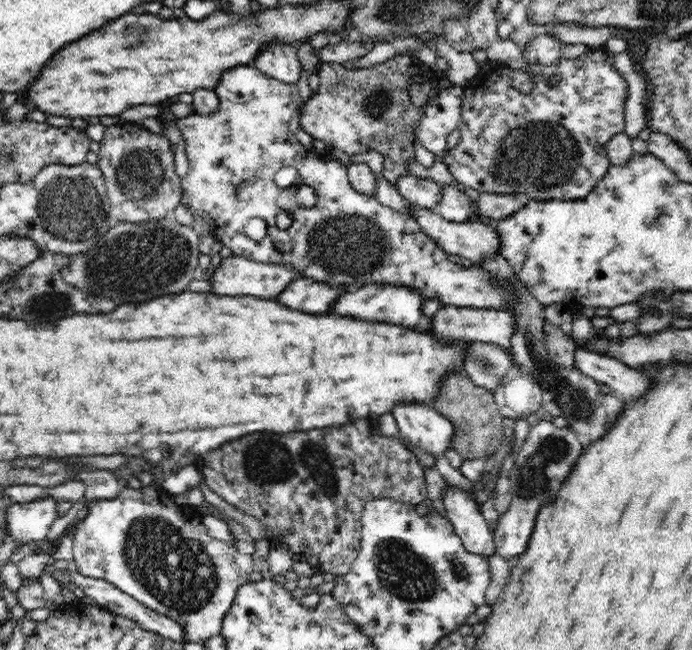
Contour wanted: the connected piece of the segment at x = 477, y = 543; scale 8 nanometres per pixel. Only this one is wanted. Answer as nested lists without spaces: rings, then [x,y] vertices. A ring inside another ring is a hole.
[[[449,486],[443,497],[443,502],[448,513],[449,522],[454,526],[454,531],[461,538],[463,546],[472,555],[489,559],[497,554],[493,533],[490,532],[488,522],[484,520],[479,506],[464,493]]]

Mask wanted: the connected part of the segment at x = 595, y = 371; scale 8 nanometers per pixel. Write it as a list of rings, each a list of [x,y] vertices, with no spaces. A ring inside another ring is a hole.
[[[578,348],[574,352],[576,368],[598,383],[610,388],[610,394],[627,404],[646,394],[652,380],[642,371],[619,361],[617,358],[600,355],[594,351]]]

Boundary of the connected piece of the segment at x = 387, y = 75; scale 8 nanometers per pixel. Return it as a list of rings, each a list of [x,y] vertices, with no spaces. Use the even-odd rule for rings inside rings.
[[[410,54],[395,55],[382,64],[357,70],[347,69],[337,63],[321,63],[317,73],[320,78],[319,88],[298,110],[300,126],[313,139],[324,141],[331,150],[343,150],[347,155],[380,152],[384,157],[382,174],[394,184],[398,181],[398,176],[406,174],[408,160],[416,160],[414,140],[422,110],[412,104],[408,88],[412,84],[422,84],[428,80],[436,87],[443,76],[440,71],[441,69],[437,71],[433,66],[424,65]]]

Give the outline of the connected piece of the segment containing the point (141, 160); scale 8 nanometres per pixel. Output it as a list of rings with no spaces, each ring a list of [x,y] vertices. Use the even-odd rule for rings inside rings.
[[[120,122],[118,125],[105,127],[105,134],[99,144],[99,160],[96,165],[102,171],[106,192],[111,202],[109,214],[112,223],[139,223],[159,219],[171,215],[174,208],[181,205],[183,186],[174,169],[174,153],[166,136],[152,134],[140,123]]]

